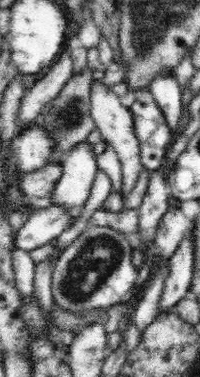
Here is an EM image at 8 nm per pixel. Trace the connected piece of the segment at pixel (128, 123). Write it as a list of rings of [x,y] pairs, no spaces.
[[[94,80],[91,87],[91,116],[94,120],[95,127],[101,133],[101,137],[108,145],[112,146],[116,150],[118,160],[122,166],[122,200],[124,201],[126,196],[135,187],[138,181],[140,173],[143,170],[143,163],[141,162],[141,149],[138,138],[136,137],[134,118],[129,107],[126,107],[121,100],[120,96],[117,96],[115,92],[112,92],[110,88],[103,85],[100,81]]]

